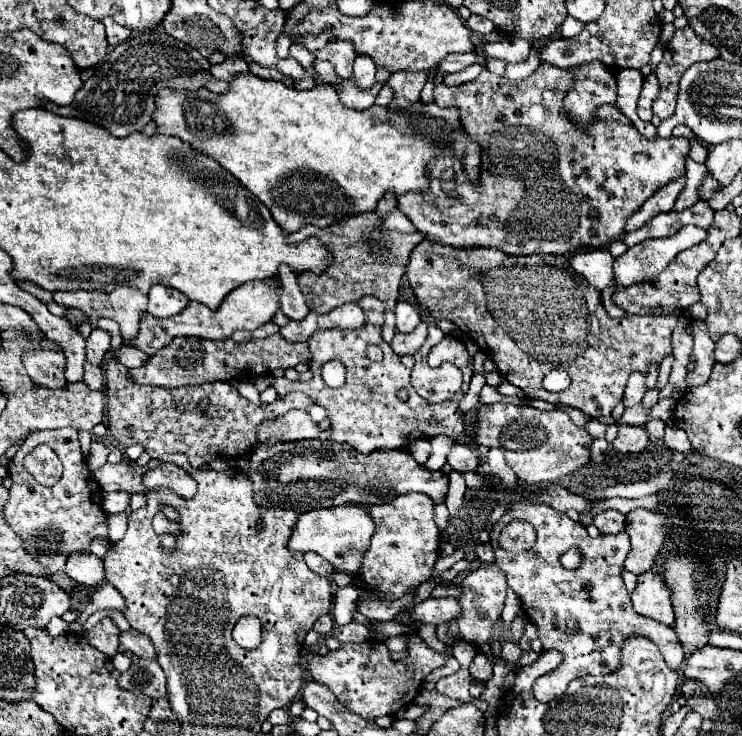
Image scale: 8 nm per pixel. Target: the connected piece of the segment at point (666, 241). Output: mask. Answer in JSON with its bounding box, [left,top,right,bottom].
[616,225,708,287]

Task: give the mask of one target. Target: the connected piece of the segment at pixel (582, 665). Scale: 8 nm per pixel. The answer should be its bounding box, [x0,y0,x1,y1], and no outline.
[490,499,684,703]

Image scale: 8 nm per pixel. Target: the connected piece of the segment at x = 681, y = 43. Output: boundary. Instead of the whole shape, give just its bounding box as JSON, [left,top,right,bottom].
[654,27,718,117]

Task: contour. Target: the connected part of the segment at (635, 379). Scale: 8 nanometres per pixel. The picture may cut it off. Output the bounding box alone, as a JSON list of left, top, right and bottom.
[622,373,646,407]

